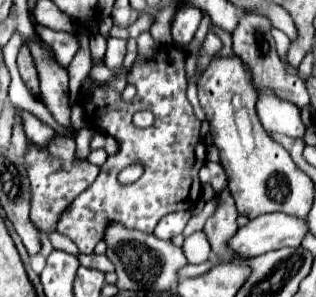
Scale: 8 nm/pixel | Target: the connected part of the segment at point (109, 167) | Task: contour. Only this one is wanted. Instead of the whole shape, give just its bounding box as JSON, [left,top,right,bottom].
[58,46,202,254]

